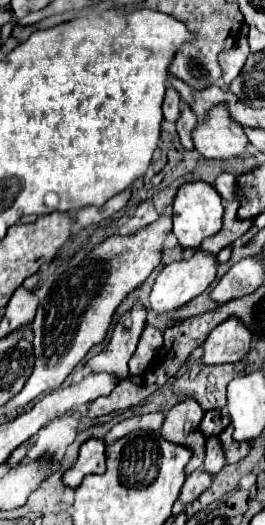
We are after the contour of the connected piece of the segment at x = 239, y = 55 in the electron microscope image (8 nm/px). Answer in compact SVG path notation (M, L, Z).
M245 37L239 39L229 53L223 53L221 69L223 69L223 81L225 81L225 85L229 85L229 81L233 81L233 77L237 77L237 73L245 65L247 57L249 57L249 45L247 45Z

